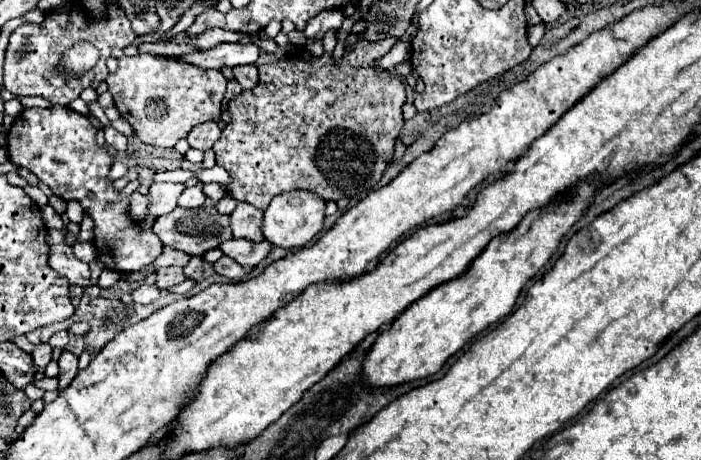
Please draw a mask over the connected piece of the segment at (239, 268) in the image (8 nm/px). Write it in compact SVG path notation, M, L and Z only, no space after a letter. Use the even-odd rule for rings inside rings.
M221 257L219 261L215 261L215 271L227 279L235 279L235 281L241 281L245 279L245 267L243 265L237 265L237 261L233 261L231 257Z

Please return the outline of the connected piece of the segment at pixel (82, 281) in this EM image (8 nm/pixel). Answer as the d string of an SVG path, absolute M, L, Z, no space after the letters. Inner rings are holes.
M49 231L49 265L61 275L65 277L71 285L81 285L81 287L87 287L89 285L89 265L79 261L71 247L67 247L63 243L63 233L57 233L57 231Z

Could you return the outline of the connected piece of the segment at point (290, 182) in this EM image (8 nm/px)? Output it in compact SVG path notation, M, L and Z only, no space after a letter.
M383 39L379 43L369 43L369 41L359 41L357 45L351 47L349 53L343 55L343 59L339 61L339 65L333 61L333 57L329 53L323 53L321 57L313 57L309 63L299 55L285 55L279 63L269 63L269 65L263 65L259 69L259 87L251 89L251 91L243 91L239 93L235 99L229 101L227 109L229 109L229 123L223 127L221 131L221 137L215 141L213 145L213 151L217 155L217 163L223 165L229 173L231 173L231 185L229 185L229 195L233 199L241 199L241 201L247 201L259 209L267 209L269 201L279 195L279 193L285 193L285 191L291 191L291 189L307 189L307 191L313 191L317 195L321 195L325 201L339 201L341 197L353 197L353 195L359 195L359 193L365 193L369 189L373 189L377 185L377 181L381 179L387 163L391 161L393 157L393 147L395 147L395 139L399 137L401 129L403 129L403 115L401 115L401 107L405 103L405 87L401 83L399 77L395 77L393 73L389 71L379 71L375 67L375 61L379 57L383 57L393 45L395 45L397 39Z

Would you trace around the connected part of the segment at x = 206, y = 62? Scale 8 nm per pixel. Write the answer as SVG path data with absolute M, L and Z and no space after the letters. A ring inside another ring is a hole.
M219 43L211 49L197 49L193 53L179 55L179 57L163 55L163 59L171 59L171 61L177 61L177 63L187 63L187 65L197 65L199 69L223 69L223 67L255 63L259 51L261 49L257 45L251 45L251 43L249 45Z

